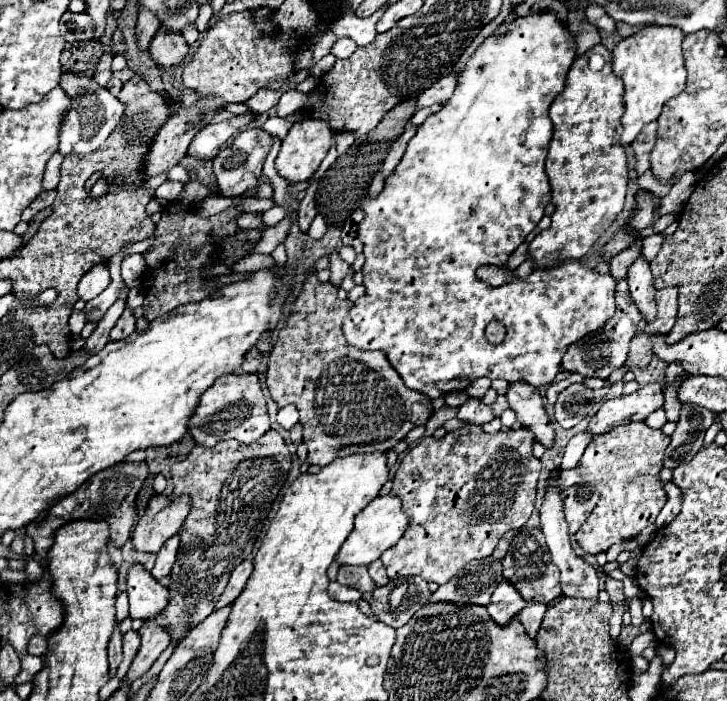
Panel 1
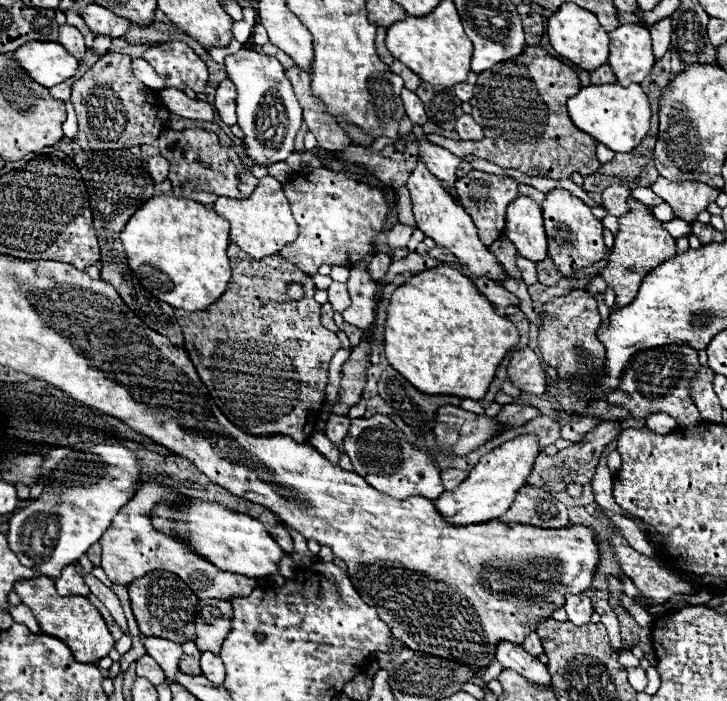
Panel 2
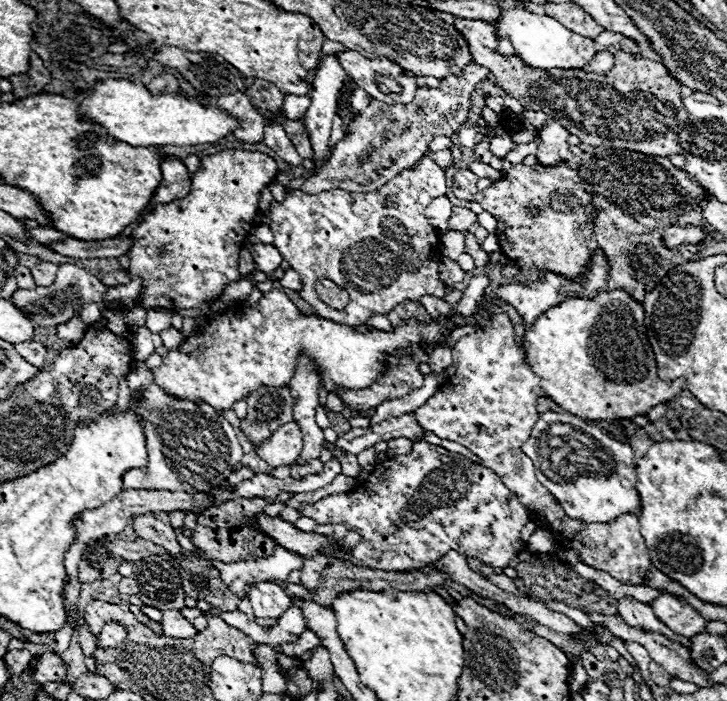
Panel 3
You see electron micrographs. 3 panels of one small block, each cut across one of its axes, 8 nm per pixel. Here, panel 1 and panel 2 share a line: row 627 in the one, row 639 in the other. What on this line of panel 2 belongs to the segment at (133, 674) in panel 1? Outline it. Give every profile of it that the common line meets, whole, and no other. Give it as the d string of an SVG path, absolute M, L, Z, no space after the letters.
M142 636L142 644L146 646L146 654L156 658L160 666L164 666L164 672L168 676L168 682L176 682L176 676L180 672L178 662L184 654L182 646L164 638L154 638L154 636Z

